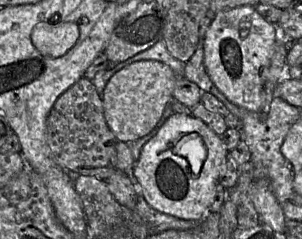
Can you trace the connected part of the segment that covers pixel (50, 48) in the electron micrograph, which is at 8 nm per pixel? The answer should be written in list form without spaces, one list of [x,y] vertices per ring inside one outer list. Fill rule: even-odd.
[[[75,23],[40,24],[31,33],[33,45],[46,56],[58,58],[66,54],[77,42],[79,29]]]

